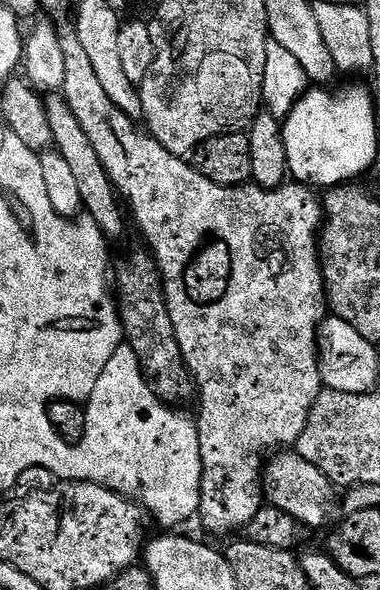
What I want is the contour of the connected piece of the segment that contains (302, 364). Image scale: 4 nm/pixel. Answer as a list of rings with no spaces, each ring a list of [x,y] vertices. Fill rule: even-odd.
[[[73,21],[57,23],[60,48],[64,51],[64,84],[60,91],[65,98],[68,108],[80,120],[80,128],[92,140],[92,148],[96,148],[96,156],[100,156],[100,164],[108,172],[115,190],[118,191],[121,201],[128,207],[129,217],[138,225],[140,233],[146,237],[149,253],[158,266],[158,273],[162,276],[162,291],[166,293],[166,307],[170,312],[170,319],[174,325],[178,347],[182,359],[190,372],[193,385],[198,385],[198,402],[202,411],[196,417],[198,439],[200,440],[200,458],[202,460],[202,491],[197,517],[202,518],[202,526],[210,534],[234,534],[245,531],[246,525],[260,512],[264,505],[264,491],[262,476],[264,473],[264,459],[275,452],[285,451],[287,448],[297,447],[300,432],[304,432],[304,424],[308,424],[308,416],[312,404],[316,404],[322,385],[322,373],[318,363],[318,328],[322,319],[327,317],[328,303],[326,300],[326,282],[322,279],[322,260],[320,257],[320,231],[324,225],[324,206],[313,189],[302,185],[301,182],[287,181],[286,185],[278,186],[274,190],[264,190],[260,186],[247,184],[244,186],[221,186],[208,176],[198,171],[197,165],[190,166],[185,157],[168,152],[145,129],[138,130],[139,123],[129,118],[112,100],[108,92],[100,85],[96,71],[92,68],[92,60],[86,49],[80,45],[78,27]]]

